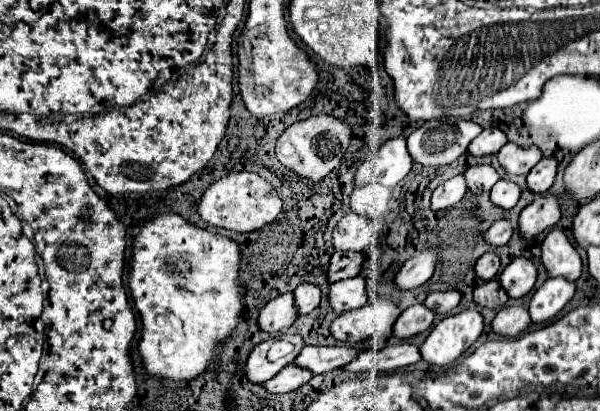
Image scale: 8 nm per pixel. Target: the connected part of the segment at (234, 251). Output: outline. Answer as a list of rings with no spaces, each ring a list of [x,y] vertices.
[[[160,213],[156,217],[150,217],[150,219],[144,219],[140,225],[138,225],[138,233],[132,241],[132,253],[130,253],[130,281],[128,281],[128,287],[130,287],[130,293],[132,293],[132,299],[134,299],[134,305],[140,313],[140,321],[142,321],[142,337],[140,337],[140,343],[138,343],[138,353],[140,353],[140,359],[142,359],[142,367],[144,371],[150,375],[150,377],[158,377],[162,381],[170,379],[170,381],[184,381],[184,383],[190,383],[194,381],[196,377],[200,377],[208,365],[214,361],[214,357],[218,355],[218,349],[228,341],[228,337],[234,333],[236,325],[240,323],[240,317],[242,317],[242,309],[244,309],[244,295],[246,295],[246,285],[242,285],[240,281],[240,259],[242,259],[242,249],[236,241],[228,239],[228,237],[222,237],[218,233],[212,233],[208,229],[202,229],[190,221],[186,221],[182,215],[178,213]]]

